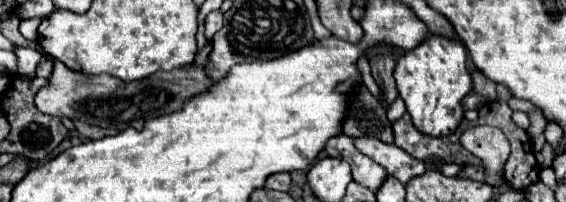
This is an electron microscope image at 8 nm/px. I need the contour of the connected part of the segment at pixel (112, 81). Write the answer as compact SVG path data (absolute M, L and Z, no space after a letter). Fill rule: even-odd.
M55 60L47 86L43 86L35 96L35 106L43 114L55 118L81 120L93 126L115 128L115 130L127 130L127 128L141 130L149 118L181 110L183 102L195 94L201 94L205 86L211 86L211 80L205 76L203 68L195 68L195 66L179 68L171 72L159 72L153 74L151 78L125 84L107 74L101 76L77 74L69 70L63 62Z

